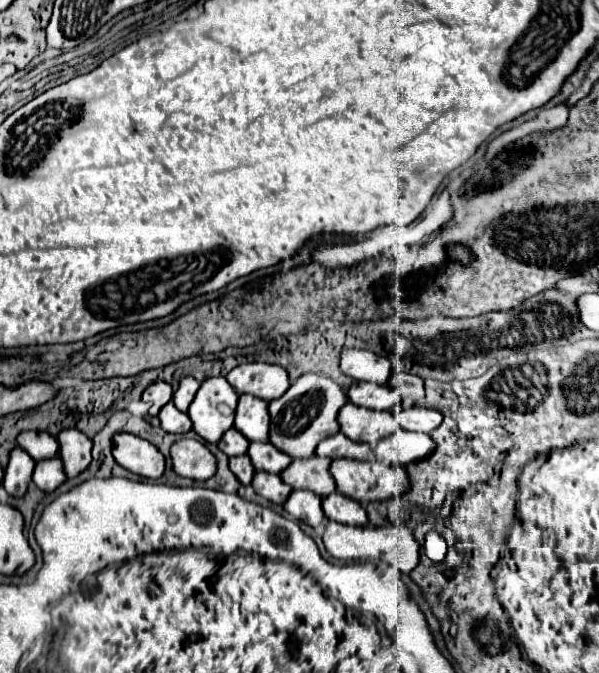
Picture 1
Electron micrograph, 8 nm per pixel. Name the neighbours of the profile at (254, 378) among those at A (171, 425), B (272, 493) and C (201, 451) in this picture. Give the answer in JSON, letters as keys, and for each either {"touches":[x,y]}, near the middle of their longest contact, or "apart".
{"A":"apart","B":"apart","C":"apart"}

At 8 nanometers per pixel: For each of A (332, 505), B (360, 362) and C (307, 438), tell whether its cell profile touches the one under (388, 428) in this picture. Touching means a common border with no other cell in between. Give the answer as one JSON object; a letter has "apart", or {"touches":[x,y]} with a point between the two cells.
{"A":"apart","B":"apart","C":{"touches":[337,416]}}

